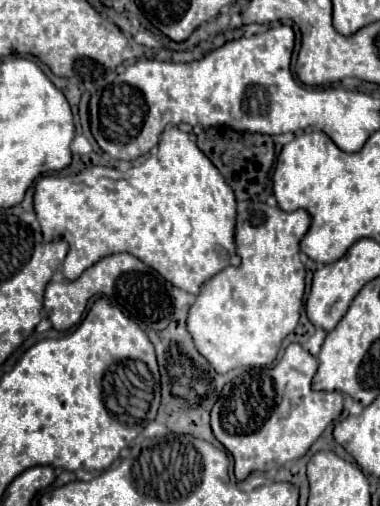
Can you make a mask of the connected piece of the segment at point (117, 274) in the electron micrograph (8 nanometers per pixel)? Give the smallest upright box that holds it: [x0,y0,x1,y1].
[44,253,172,331]

